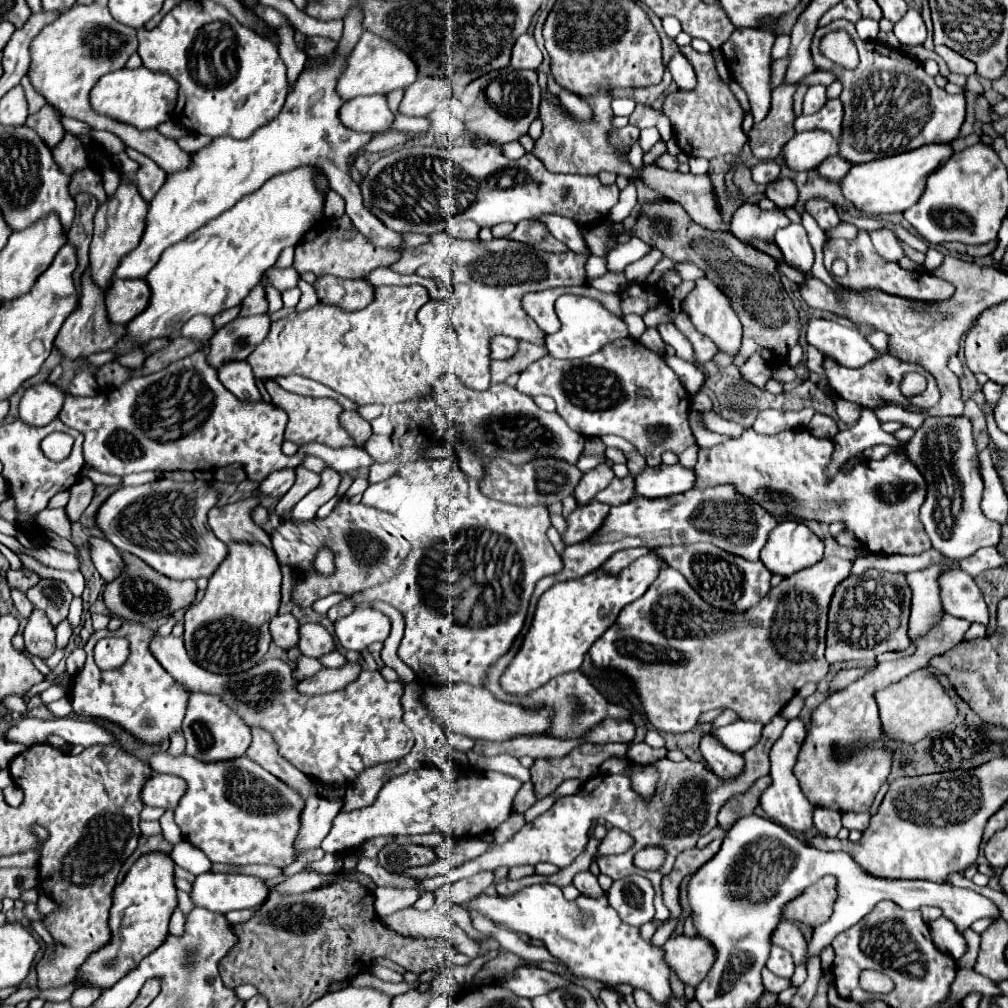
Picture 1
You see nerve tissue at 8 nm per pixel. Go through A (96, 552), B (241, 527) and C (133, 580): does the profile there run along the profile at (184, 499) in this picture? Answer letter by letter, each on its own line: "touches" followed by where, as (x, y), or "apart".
A: touches (111, 542)
B: touches (211, 529)
C: touches (155, 568)

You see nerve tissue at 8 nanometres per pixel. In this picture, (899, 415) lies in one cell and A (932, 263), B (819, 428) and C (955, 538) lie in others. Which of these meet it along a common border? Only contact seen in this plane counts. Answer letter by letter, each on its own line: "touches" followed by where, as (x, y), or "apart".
A: apart
B: apart
C: touches (921, 423)

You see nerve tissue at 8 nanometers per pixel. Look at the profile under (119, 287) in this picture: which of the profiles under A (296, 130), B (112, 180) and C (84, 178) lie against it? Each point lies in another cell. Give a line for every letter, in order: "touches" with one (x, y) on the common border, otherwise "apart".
A: touches (129, 278)
B: apart
C: apart

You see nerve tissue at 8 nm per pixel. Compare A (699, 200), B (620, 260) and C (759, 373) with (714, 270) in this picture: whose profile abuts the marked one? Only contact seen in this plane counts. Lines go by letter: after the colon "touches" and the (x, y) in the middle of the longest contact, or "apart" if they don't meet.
A: touches (692, 219)
B: touches (637, 237)
C: touches (760, 358)

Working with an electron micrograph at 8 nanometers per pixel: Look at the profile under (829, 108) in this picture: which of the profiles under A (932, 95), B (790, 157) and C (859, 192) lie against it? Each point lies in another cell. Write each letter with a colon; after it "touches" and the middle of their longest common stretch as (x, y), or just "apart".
A: touches (842, 117)
B: touches (819, 129)
C: apart

